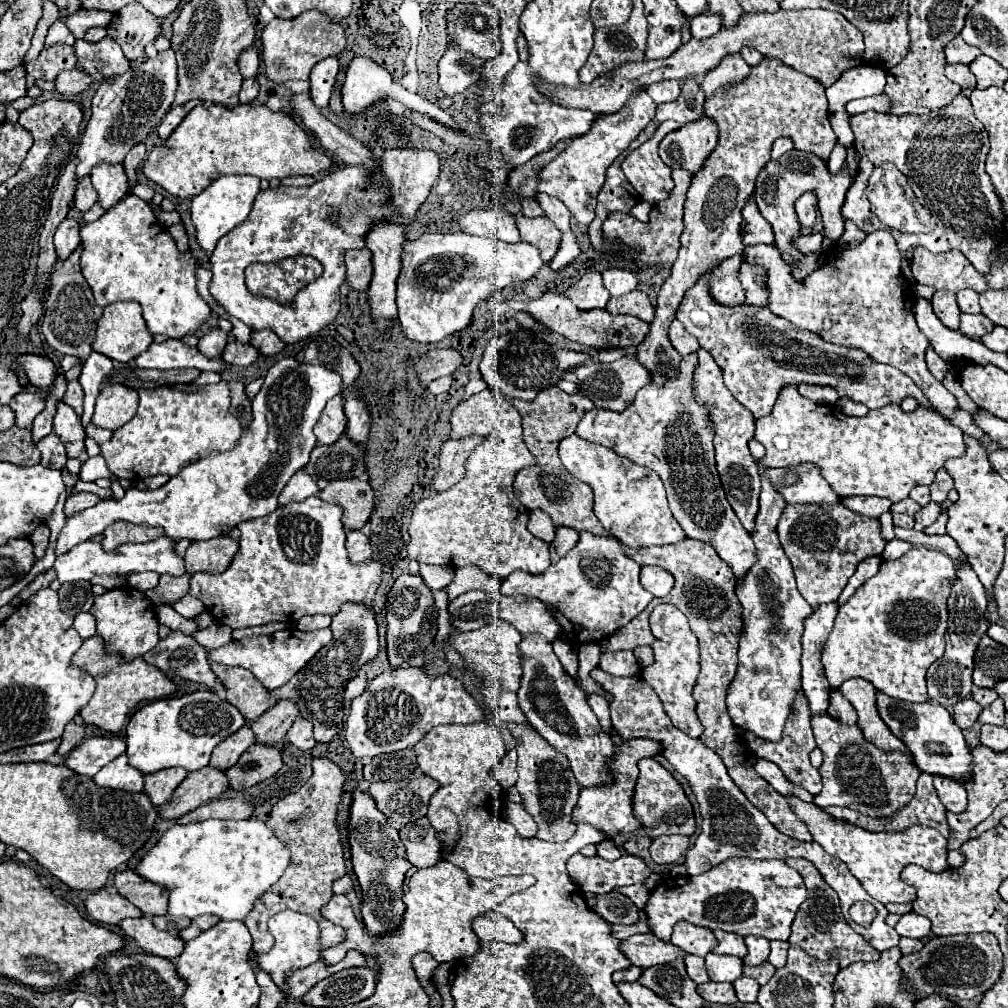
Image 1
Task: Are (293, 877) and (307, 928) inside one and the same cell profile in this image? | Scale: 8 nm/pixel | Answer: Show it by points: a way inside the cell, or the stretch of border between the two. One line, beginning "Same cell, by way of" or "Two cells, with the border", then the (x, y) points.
Two cells, with the border (272, 946), (274, 941), (273, 936), (268, 930), (268, 920), (280, 912), (293, 910), (311, 916), (318, 923), (319, 943), (323, 949)

